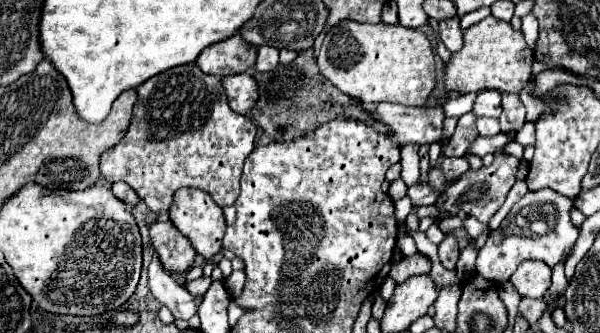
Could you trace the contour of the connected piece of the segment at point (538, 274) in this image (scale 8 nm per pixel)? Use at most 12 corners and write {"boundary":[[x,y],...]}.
{"boundary":[[523,261],[511,283],[521,297],[543,297],[551,267]]}

